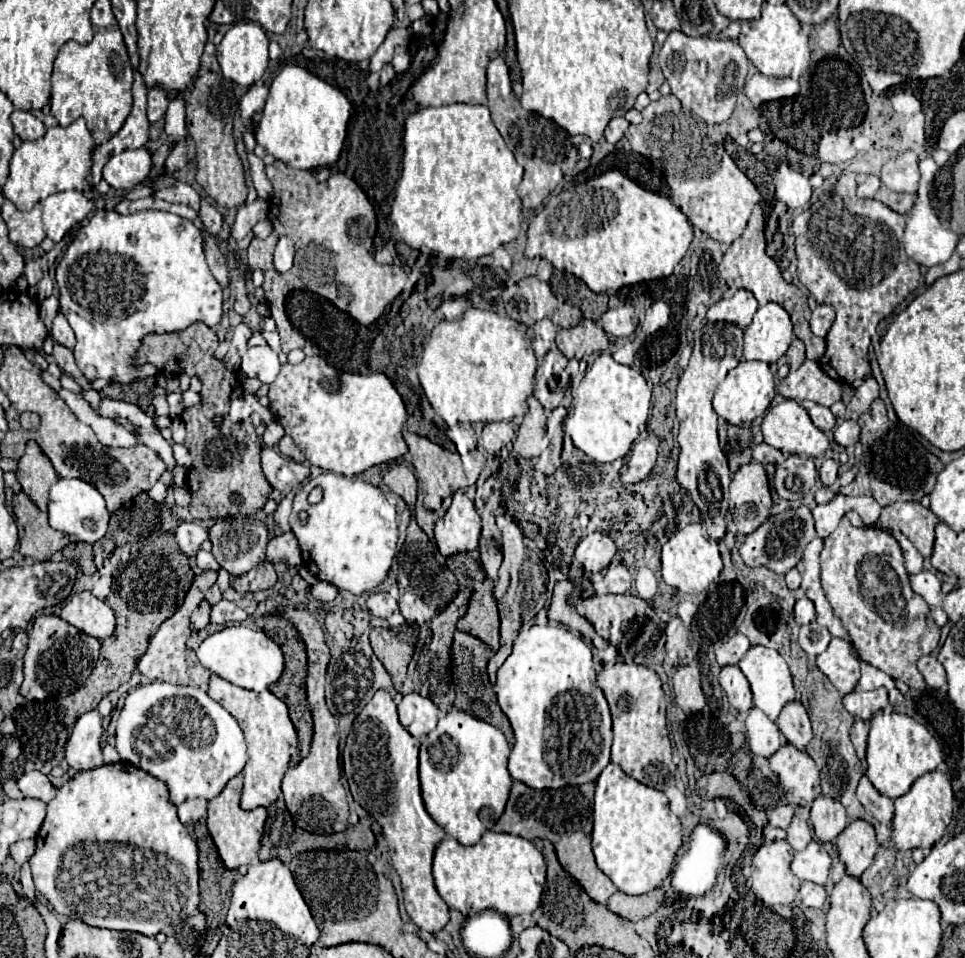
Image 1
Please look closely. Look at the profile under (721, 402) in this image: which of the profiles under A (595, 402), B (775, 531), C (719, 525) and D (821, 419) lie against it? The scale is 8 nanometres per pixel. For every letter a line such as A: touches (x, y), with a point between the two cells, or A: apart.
A: apart
B: apart
C: touches (718, 386)
D: apart

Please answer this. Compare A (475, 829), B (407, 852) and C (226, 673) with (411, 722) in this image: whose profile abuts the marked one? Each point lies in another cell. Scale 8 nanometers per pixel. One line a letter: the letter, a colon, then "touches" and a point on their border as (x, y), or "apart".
A: touches (431, 729)
B: touches (402, 724)
C: apart

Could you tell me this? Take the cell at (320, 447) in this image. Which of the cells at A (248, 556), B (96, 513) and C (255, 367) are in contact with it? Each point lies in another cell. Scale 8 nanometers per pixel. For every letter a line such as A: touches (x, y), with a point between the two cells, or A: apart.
A: apart
B: apart
C: touches (276, 376)

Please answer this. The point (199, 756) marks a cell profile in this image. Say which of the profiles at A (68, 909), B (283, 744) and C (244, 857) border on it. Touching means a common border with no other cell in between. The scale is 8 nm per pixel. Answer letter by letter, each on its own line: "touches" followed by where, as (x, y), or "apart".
A: touches (164, 783)
B: touches (236, 723)
C: touches (224, 786)

